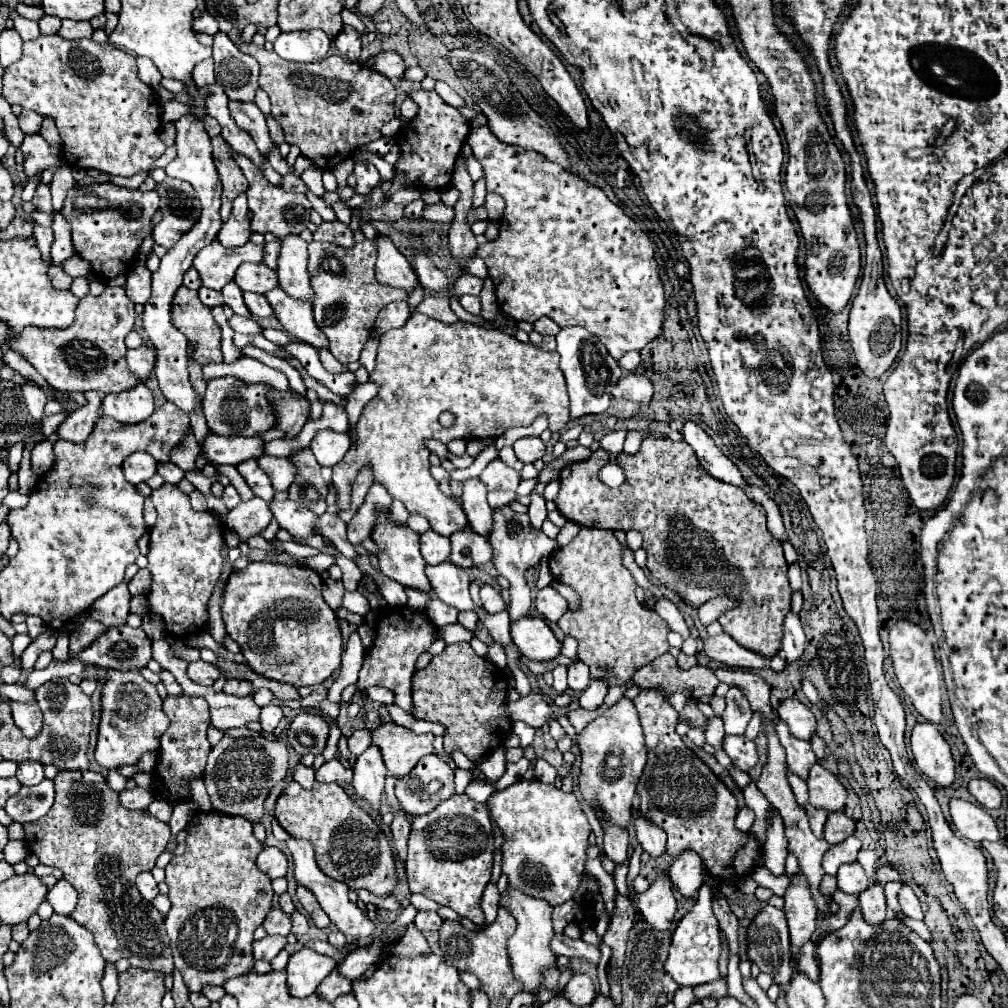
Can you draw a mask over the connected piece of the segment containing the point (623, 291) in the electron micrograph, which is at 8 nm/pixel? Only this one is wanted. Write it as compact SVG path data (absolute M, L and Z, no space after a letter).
M486 126L472 128L468 144L482 164L486 190L506 200L504 222L508 226L500 226L500 236L492 244L480 244L480 258L486 262L496 286L500 310L516 322L534 324L538 318L548 316L560 328L582 326L606 346L614 360L658 340L662 336L666 296L652 242L642 228L600 188L564 170L560 164L544 160L538 152L496 140Z

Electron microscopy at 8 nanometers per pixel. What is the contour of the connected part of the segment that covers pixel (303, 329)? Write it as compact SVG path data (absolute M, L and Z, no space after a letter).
M280 286L266 292L268 302L274 308L274 316L282 322L286 332L314 348L328 348L328 338L314 322L312 304L302 300L292 300Z

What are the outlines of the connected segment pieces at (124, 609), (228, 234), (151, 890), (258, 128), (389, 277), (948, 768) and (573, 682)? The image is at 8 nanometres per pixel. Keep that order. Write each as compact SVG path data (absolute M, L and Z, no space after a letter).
M122 582L116 588L108 590L104 596L100 596L100 600L96 600L96 604L92 604L90 616L108 628L110 626L124 626L126 616L128 616L130 598L132 596L128 592L128 586Z
M246 194L238 196L232 202L232 214L230 218L222 224L220 232L218 232L218 242L222 242L224 246L236 248L242 246L244 242L250 240L252 228L250 228L250 216L248 216L248 202L246 202Z
M142 872L140 876L136 876L136 886L138 886L142 898L148 902L152 902L154 896L158 894L158 884L156 884L152 872Z
M230 102L228 108L230 108L230 114L236 120L236 124L240 128L246 128L252 134L260 154L268 158L268 154L274 148L274 142L268 134L268 126L266 126L266 118L264 118L262 110L256 104L246 104L246 102Z
M380 236L376 240L378 246L378 262L376 262L376 280L380 284L386 286L394 286L394 288L402 288L408 294L414 292L414 288L418 286L416 280L416 272L412 270L410 262L398 252L398 248L386 240L384 236Z
M924 722L916 724L910 736L914 760L920 772L932 778L938 786L950 786L956 776L956 764L952 760L950 746L942 738L942 734L934 728L934 724Z
M574 660L570 666L568 666L568 688L572 688L574 692L582 692L590 682L590 676L588 676L588 666L580 660Z

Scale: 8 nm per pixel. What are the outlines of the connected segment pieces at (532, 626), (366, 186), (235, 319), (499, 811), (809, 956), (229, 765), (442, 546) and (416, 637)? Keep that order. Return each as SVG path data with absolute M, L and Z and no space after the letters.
M524 616L522 620L516 620L516 624L512 622L510 636L518 650L530 660L552 660L560 654L562 644L556 640L544 618Z
M358 162L356 164L356 168L354 168L354 174L356 174L356 194L370 194L370 190L374 188L374 186L378 186L380 184L380 174L378 174L378 170L372 166L372 164L362 164L362 162Z
M232 316L230 318L230 326L234 332L242 332L242 334L260 334L260 324L254 318L246 318L246 316Z
M520 780L510 788L492 794L486 804L504 832L502 872L508 874L508 884L516 884L522 892L544 898L552 906L574 898L584 874L590 836L590 822L576 796L564 794L540 780Z
M806 942L802 948L800 948L800 954L798 954L798 962L796 962L796 968L806 974L812 982L818 982L818 964L816 964L816 950L814 950L814 944L812 942Z
M248 728L228 730L224 738L208 754L204 784L212 806L220 812L242 816L250 822L260 822L262 804L270 788L282 782L288 774L288 748L280 740L270 740L264 734Z
M428 530L420 538L420 550L426 564L440 564L446 562L450 556L450 538L440 536L434 530Z
M384 606L378 610L374 630L374 644L364 658L356 690L366 692L374 684L384 686L394 692L394 700L402 710L412 712L410 678L416 672L416 658L426 652L432 642L438 640L438 626L428 618L426 612L414 612L408 606Z

